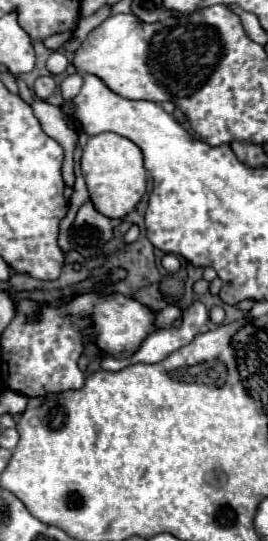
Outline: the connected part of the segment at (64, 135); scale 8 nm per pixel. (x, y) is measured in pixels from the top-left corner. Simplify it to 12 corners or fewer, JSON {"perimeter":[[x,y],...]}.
{"perimeter":[[19,80],[19,96],[33,106],[45,134],[65,150],[63,180],[73,188],[73,150],[77,132],[67,124],[59,106],[33,100]]}

